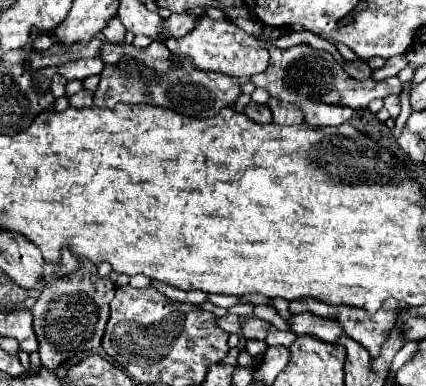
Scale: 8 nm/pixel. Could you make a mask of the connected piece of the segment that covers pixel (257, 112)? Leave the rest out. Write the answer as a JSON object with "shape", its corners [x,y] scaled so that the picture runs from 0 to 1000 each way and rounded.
{"shape":[[[587,262],[577,277],[573,277],[573,298],[582,298],[592,313],[601,319],[638,319],[638,288],[629,282],[629,272],[620,267],[596,267]]]}

